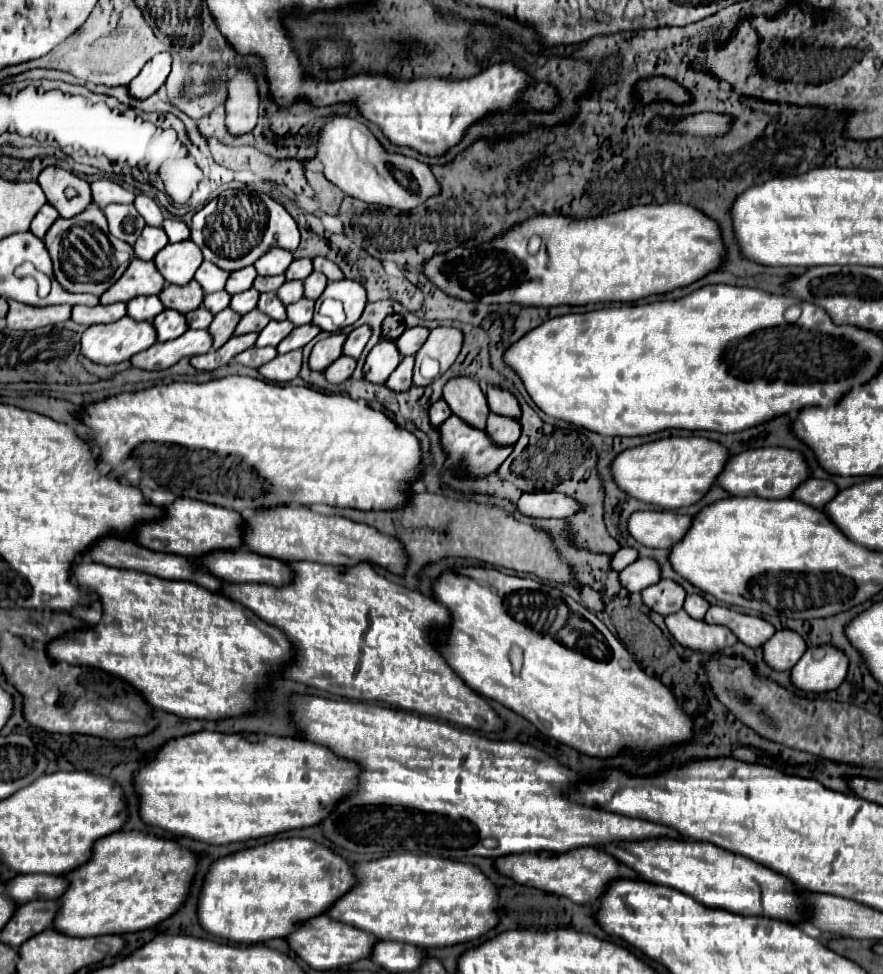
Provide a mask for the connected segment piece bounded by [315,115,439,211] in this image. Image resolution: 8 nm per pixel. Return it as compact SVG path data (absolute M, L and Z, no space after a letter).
M335 115L321 127L317 135L315 159L323 163L323 175L331 183L335 183L345 195L351 195L365 203L379 203L385 207L411 211L427 197L439 193L429 165L413 157L387 151L361 121L347 115Z

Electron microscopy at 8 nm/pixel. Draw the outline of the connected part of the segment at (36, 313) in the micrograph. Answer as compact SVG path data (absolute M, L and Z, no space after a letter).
M9 301L9 313L7 313L7 327L9 329L37 329L45 325L55 325L67 321L71 315L69 305L49 305L49 307L33 307L25 303Z

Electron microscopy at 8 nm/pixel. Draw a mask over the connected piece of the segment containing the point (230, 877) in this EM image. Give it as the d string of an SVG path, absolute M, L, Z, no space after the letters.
M303 837L273 839L265 845L241 849L215 859L205 873L197 901L197 917L201 927L207 933L233 943L261 943L273 937L285 937L295 923L321 915L323 909L327 909L327 905L331 905L331 901L335 901L347 885L351 885L351 873L347 873L345 859L335 855L329 847L317 845L315 849L315 845L317 843Z

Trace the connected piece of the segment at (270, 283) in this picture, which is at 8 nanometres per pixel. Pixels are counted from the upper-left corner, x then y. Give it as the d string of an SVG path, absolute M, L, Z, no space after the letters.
M277 275L277 277L257 277L253 287L263 293L263 291L277 291L281 285L283 285L285 277L283 275Z

